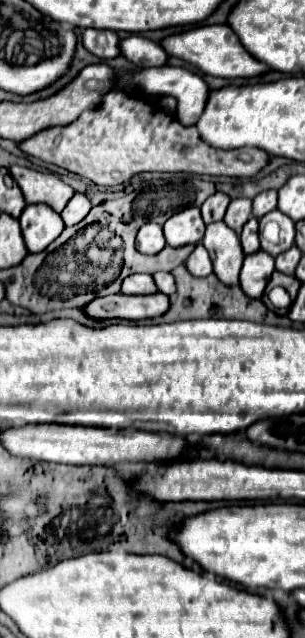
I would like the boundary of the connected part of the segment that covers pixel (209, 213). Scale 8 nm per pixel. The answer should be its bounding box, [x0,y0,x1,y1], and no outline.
[201,192,231,224]

